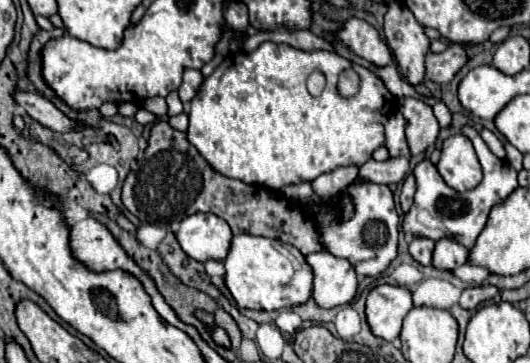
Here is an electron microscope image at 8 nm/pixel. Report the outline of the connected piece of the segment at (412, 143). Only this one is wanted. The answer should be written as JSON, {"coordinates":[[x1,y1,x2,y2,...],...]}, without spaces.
{"coordinates":[[400,98,400,114,406,118,406,140,412,154,422,154,438,136,438,120,432,108,416,98]]}

